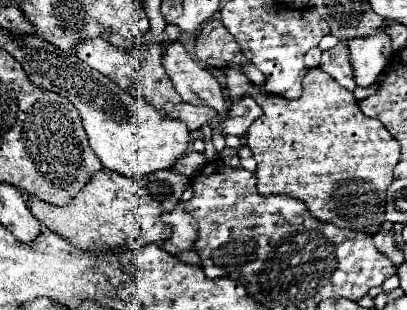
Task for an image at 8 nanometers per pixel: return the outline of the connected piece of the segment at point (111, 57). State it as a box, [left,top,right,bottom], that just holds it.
[75,38,217,132]

